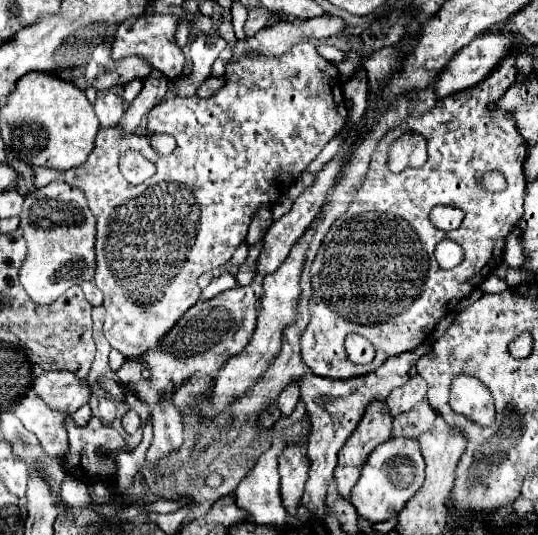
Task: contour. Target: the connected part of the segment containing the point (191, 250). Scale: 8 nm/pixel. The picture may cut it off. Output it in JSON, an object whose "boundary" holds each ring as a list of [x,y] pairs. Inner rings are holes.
{"boundary":[[[297,44],[293,46],[293,50],[281,54],[281,56],[259,56],[259,54],[247,54],[243,56],[241,60],[237,62],[231,62],[227,66],[227,72],[225,72],[225,86],[221,90],[217,90],[213,96],[209,98],[199,98],[199,96],[191,96],[191,98],[181,98],[177,94],[167,94],[165,100],[161,104],[157,104],[151,112],[149,112],[149,122],[147,122],[147,130],[149,132],[163,132],[163,134],[169,134],[177,140],[177,148],[173,150],[173,154],[169,156],[157,156],[151,146],[149,146],[149,140],[147,136],[135,136],[135,134],[119,134],[119,126],[115,128],[105,128],[105,130],[99,130],[97,134],[97,140],[95,140],[95,148],[89,156],[89,160],[83,164],[83,166],[77,166],[77,168],[71,168],[65,172],[65,182],[71,184],[71,186],[77,186],[79,190],[85,192],[87,196],[87,204],[91,208],[91,212],[95,214],[97,218],[97,270],[95,270],[95,284],[97,288],[105,294],[105,310],[107,310],[107,316],[105,316],[105,326],[103,326],[103,332],[105,332],[105,338],[109,340],[109,344],[119,350],[123,356],[127,358],[137,358],[141,354],[145,354],[147,350],[155,348],[157,342],[161,340],[163,334],[167,334],[171,330],[171,326],[185,314],[187,308],[191,308],[199,298],[201,298],[201,290],[197,286],[197,278],[207,272],[207,270],[213,270],[221,264],[225,264],[233,252],[237,250],[237,246],[245,240],[245,234],[247,234],[247,228],[253,220],[253,216],[259,212],[259,208],[271,208],[275,206],[279,200],[281,200],[281,194],[295,182],[295,178],[299,178],[307,166],[317,158],[317,154],[323,150],[323,146],[335,136],[339,134],[345,124],[347,124],[347,104],[343,100],[343,88],[341,88],[341,80],[339,80],[339,70],[335,64],[323,60],[315,46],[313,44]],[[125,150],[141,150],[157,168],[157,172],[145,180],[143,184],[129,184],[127,180],[123,180],[121,172],[119,172],[119,156],[125,152]]]}

